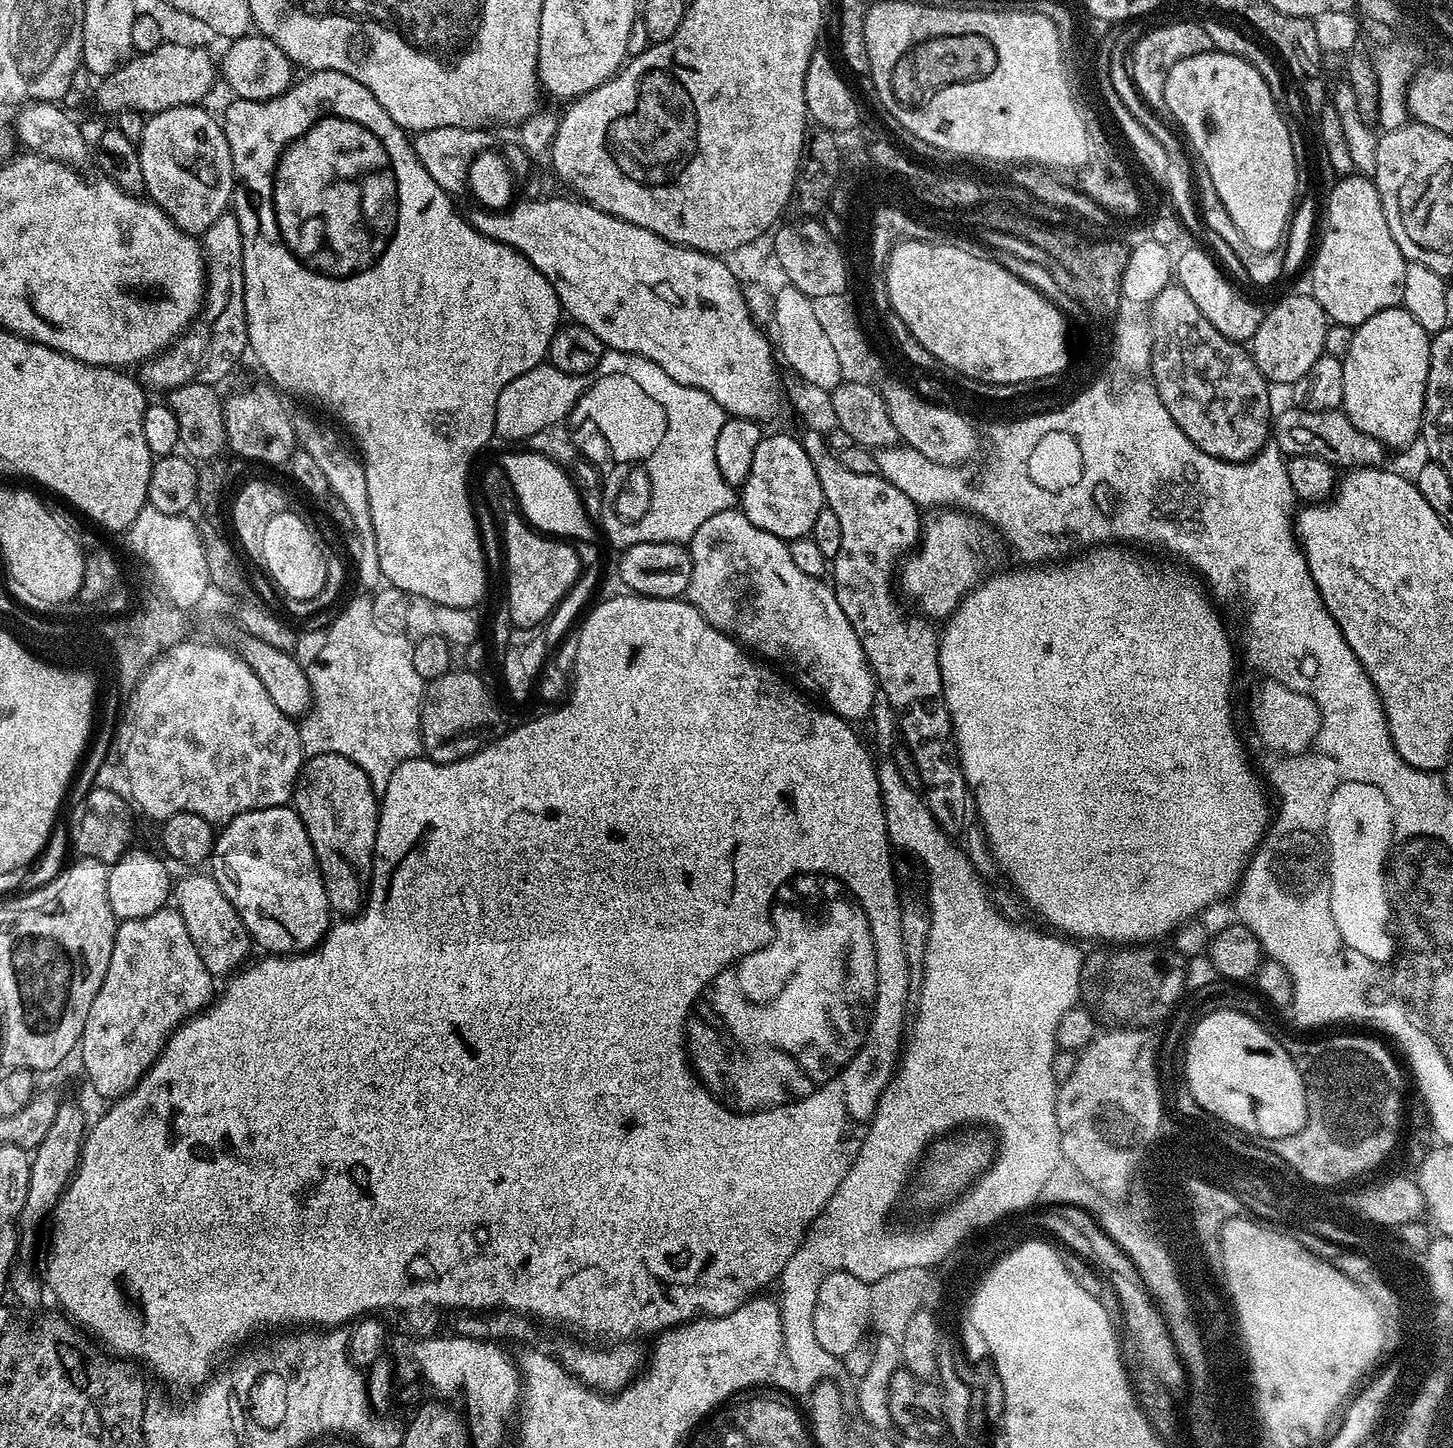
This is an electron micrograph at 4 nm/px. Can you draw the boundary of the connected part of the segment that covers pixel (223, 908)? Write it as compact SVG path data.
M190 874L182 879L179 877L173 885L173 897L174 906L182 914L190 940L209 973L224 976L239 969L247 961L246 956L252 950L251 937L234 906L210 874Z

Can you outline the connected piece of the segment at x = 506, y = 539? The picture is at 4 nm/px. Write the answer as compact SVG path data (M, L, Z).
M515 514L502 520L502 560L508 563L508 597L513 625L532 628L543 624L560 604L560 599L576 584L582 571L575 547L531 527L524 516Z

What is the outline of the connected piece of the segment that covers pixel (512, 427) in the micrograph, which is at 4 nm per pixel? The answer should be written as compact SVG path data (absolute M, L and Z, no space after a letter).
M547 362L534 370L514 378L498 394L496 403L496 436L504 440L527 441L539 432L547 433L555 429L559 420L567 421L569 413L588 388L588 376L571 376Z

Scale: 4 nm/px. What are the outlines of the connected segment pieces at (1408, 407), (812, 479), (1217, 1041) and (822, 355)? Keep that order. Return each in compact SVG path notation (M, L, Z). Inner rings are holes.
M1403 306L1387 308L1374 318L1355 325L1350 350L1342 357L1344 362L1344 403L1342 411L1354 422L1362 434L1378 438L1389 449L1404 448L1420 434L1420 419L1426 398L1426 374L1430 370L1430 334L1410 318Z
M784 432L760 439L758 450L754 450L754 463L750 465L750 478L746 478L742 489L742 511L746 518L758 530L766 530L787 542L809 535L824 507L822 482L818 482L814 462L810 462L799 439Z
M1220 1006L1208 1010L1193 1023L1182 1049L1184 1064L1183 1083L1193 1096L1193 1105L1208 1111L1214 1118L1249 1137L1261 1136L1267 1142L1274 1138L1286 1138L1298 1134L1306 1126L1306 1090L1300 1073L1301 1065L1295 1064L1290 1054L1280 1045L1279 1039L1271 1036L1247 1011L1235 1012L1232 1006Z
M784 284L774 296L773 323L778 330L776 337L778 348L782 350L787 367L794 370L808 382L831 391L836 388L838 378L838 363L835 352L828 346L828 340L824 338L822 330L818 328L818 322L814 320L814 314L810 310L810 304L804 300L804 294L796 287ZM780 342L780 344L779 344Z

